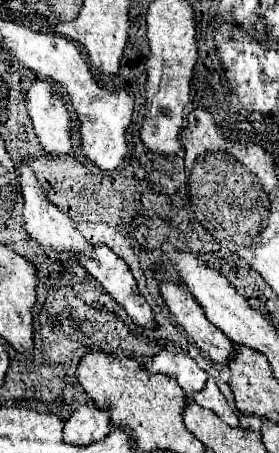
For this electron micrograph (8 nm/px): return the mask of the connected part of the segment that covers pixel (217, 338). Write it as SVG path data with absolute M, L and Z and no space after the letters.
M163 280L159 284L159 292L171 310L173 318L185 328L185 332L193 338L193 342L217 364L225 364L233 354L233 342L213 326L195 298L179 284Z

